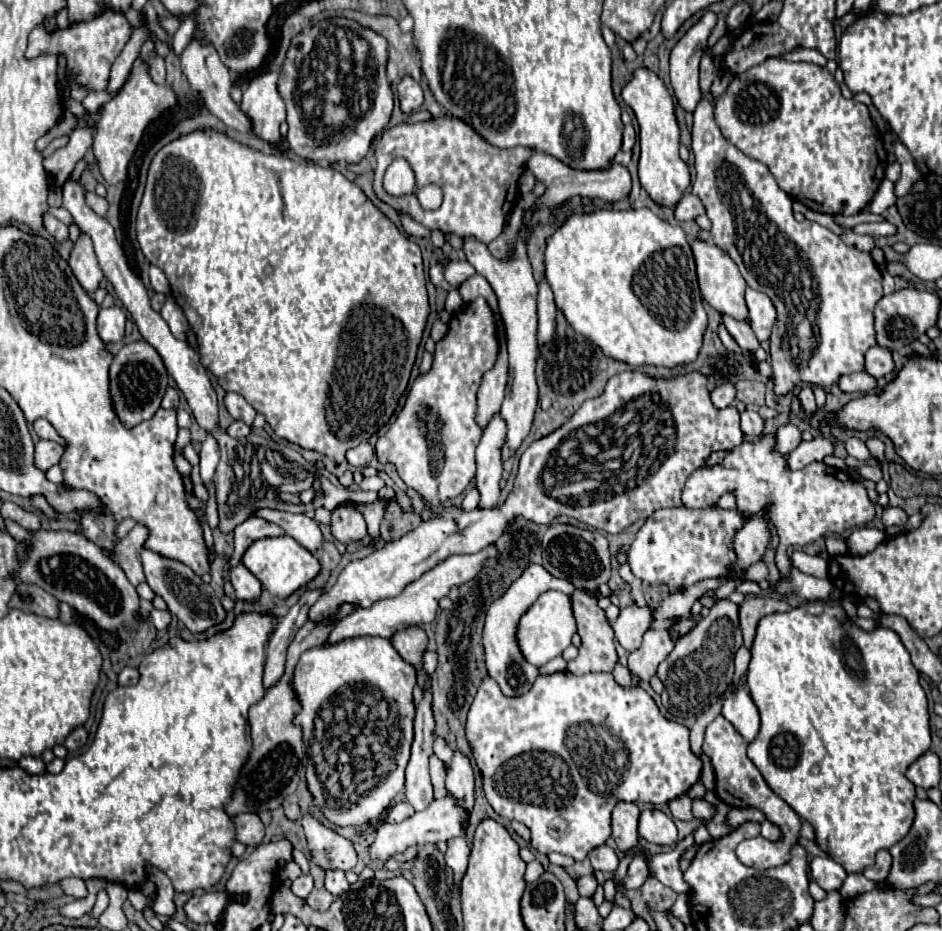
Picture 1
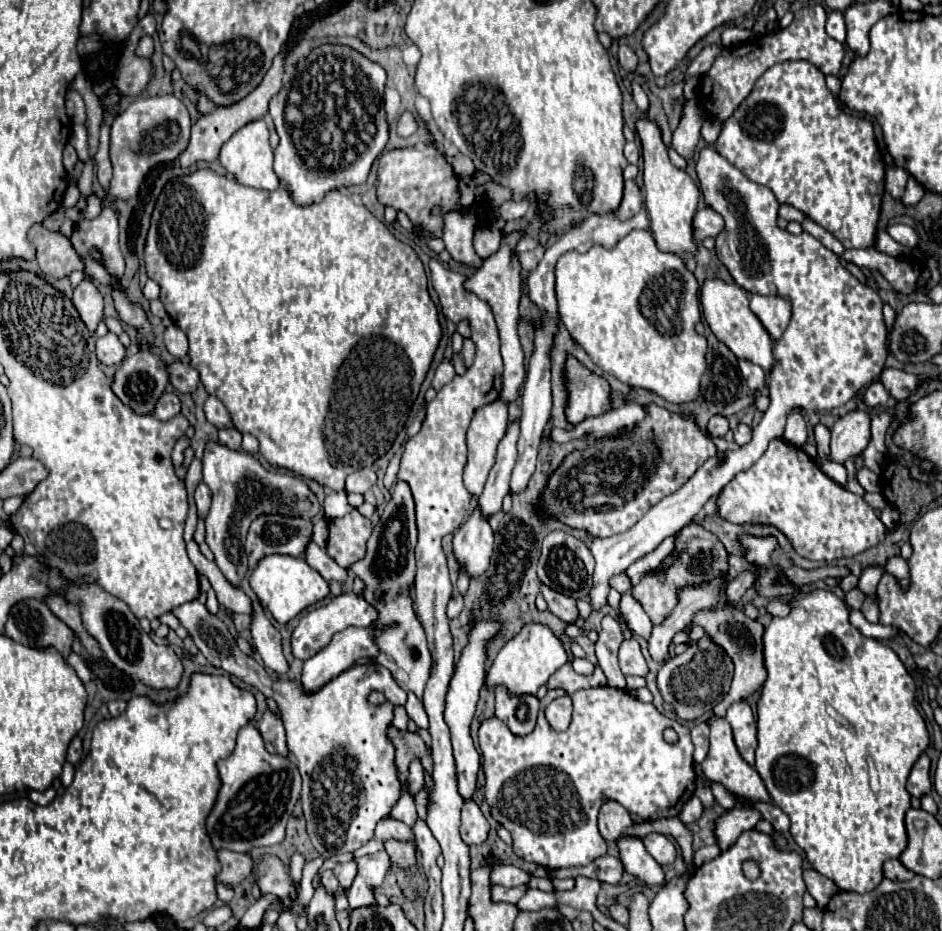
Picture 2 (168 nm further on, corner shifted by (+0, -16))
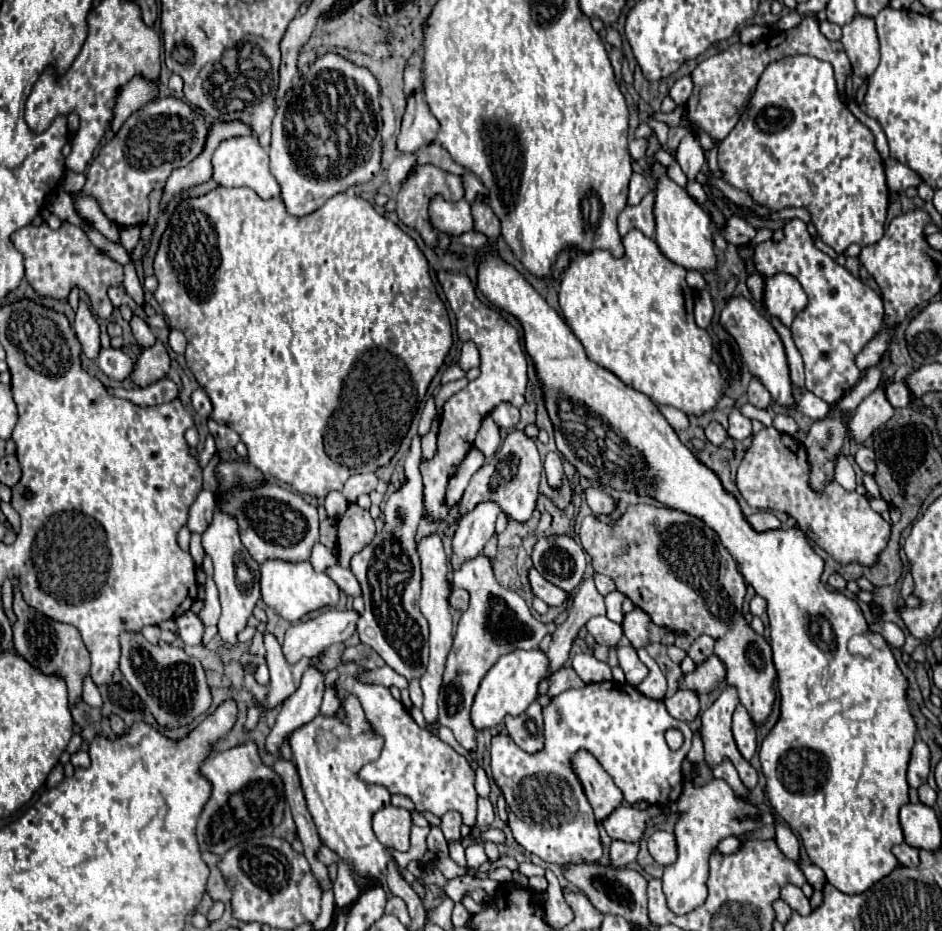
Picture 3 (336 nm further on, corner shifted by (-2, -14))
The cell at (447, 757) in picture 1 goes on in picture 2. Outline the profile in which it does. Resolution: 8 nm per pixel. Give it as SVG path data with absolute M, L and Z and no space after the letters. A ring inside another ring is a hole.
M412 692L408 694L406 712L408 712L408 716L410 716L422 730L428 730L428 716L426 716L426 712L424 712L424 706L420 704L420 700L418 700Z

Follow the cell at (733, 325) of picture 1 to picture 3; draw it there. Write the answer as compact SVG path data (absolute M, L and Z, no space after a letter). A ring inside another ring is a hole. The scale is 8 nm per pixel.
M752 378L746 394L748 394L748 402L752 406L756 406L756 408L768 408L770 394L768 394L768 390L762 386L762 382L758 378Z

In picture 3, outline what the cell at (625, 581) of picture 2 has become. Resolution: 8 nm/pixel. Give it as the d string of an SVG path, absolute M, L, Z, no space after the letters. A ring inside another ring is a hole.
M594 574L594 584L596 584L596 590L598 590L602 596L614 592L614 582L612 582L608 576L604 576L604 574Z

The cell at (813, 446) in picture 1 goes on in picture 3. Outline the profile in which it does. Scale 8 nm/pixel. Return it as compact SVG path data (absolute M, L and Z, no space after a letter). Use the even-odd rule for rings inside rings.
M886 378L868 398L860 402L860 406L852 412L848 420L848 430L858 442L864 442L876 428L884 426L892 416L894 408L886 398L886 386L890 386L894 378Z

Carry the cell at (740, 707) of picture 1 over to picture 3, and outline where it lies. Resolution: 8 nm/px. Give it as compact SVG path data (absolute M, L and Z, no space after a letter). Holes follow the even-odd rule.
M742 704L736 706L736 710L734 710L732 734L734 734L734 740L736 740L736 746L738 746L740 754L746 760L750 760L756 752L756 726L748 718L748 712Z

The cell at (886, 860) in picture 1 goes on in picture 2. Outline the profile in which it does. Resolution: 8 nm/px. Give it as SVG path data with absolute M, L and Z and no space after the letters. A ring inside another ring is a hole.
M888 860L888 862L884 862L882 872L884 872L884 878L888 878L888 880L912 880L912 876L914 876L910 870L906 870L900 864L900 860Z

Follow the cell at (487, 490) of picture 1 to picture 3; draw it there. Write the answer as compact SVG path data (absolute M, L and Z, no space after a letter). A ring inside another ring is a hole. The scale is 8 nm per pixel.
M484 554L466 562L458 572L454 572L452 586L466 588L470 592L470 608L458 620L454 644L446 660L442 690L438 698L438 722L454 732L462 748L476 750L476 730L470 722L470 706L474 702L480 680L502 654L538 648L540 640L554 632L554 624L536 620L518 592L502 588L494 578L492 562Z

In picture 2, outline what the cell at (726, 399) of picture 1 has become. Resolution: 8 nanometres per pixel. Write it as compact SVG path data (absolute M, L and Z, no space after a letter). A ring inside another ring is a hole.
M716 414L710 418L708 422L708 432L712 436L724 436L728 432L728 418L722 416L722 414Z

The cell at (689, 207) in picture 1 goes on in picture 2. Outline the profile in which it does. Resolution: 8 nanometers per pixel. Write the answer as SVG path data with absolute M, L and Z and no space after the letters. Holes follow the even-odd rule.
M702 208L696 212L692 220L692 232L696 240L704 240L706 236L716 236L724 228L724 220L720 214L716 214L710 208Z

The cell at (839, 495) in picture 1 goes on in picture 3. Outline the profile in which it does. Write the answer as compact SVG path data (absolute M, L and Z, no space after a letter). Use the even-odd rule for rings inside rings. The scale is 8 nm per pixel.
M764 428L754 434L738 466L736 484L752 508L786 512L802 526L810 540L822 546L842 566L858 562L860 566L872 568L878 562L878 554L888 544L890 522L870 508L866 496L848 492L836 482L828 484L822 494L808 488L808 460L802 442L776 428Z

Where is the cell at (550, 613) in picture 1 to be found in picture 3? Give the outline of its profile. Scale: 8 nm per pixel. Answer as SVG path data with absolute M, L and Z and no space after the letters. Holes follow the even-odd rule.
M514 650L506 656L502 656L484 676L484 680L480 682L480 688L476 692L472 710L470 710L470 722L472 726L478 730L488 730L500 722L504 722L504 718L510 716L518 716L522 714L534 700L536 700L536 692L538 692L538 684L540 680L546 676L548 672L548 658L544 652L536 650Z

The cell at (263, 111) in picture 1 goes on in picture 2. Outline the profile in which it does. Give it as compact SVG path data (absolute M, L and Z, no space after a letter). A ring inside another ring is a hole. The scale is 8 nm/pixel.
M254 120L236 132L220 150L222 166L236 176L236 180L244 186L262 188L262 190L276 190L280 180L272 168L274 164L274 150L270 148L270 130L266 120Z

